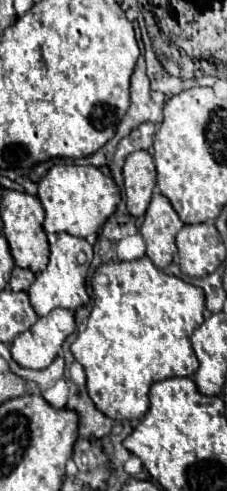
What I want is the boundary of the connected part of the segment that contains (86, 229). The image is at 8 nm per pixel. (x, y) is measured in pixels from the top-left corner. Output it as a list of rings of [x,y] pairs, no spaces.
[[[54,165],[38,183],[38,197],[46,211],[44,229],[48,233],[70,233],[88,237],[96,233],[120,203],[120,189],[112,177],[106,177],[94,165]]]

